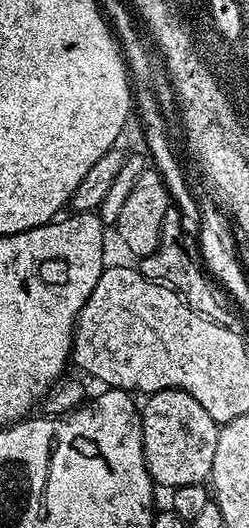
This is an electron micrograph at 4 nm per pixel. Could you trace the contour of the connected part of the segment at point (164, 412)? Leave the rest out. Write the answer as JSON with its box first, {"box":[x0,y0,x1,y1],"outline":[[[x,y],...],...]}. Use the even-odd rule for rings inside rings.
{"box":[140,390,219,488],"outline":[[[160,390],[148,395],[144,402],[140,407],[143,456],[154,483],[168,488],[204,483],[213,472],[219,429],[217,421],[199,400],[195,400],[195,396],[182,390]]]}

